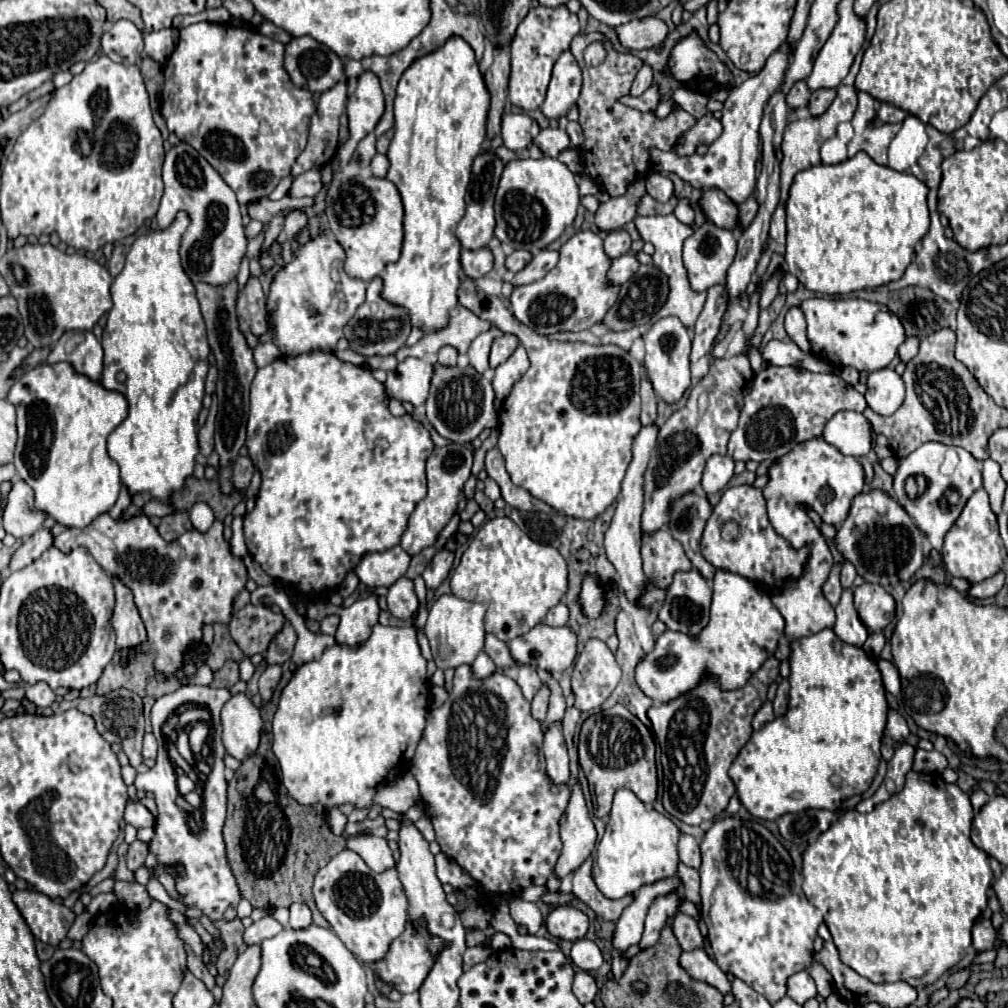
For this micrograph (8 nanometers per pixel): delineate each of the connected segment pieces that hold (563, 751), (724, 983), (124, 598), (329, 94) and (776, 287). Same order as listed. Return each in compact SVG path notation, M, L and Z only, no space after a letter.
M551 726L551 730L545 732L545 742L543 742L543 754L547 760L547 776L555 786L569 784L569 758L567 758L567 746L565 738L559 726Z
M703 948L693 950L693 952L683 952L679 958L679 964L691 978L719 988L725 996L733 994L725 972L707 956L707 952Z
M115 582L117 606L113 614L113 628L117 634L117 648L139 648L147 642L145 626L139 618L139 612L133 604L131 590L127 590L121 582Z
M339 82L339 86L333 86L331 90L321 94L317 112L311 118L309 144L299 154L291 170L293 180L305 170L323 168L335 156L339 136L339 116L345 112L345 102L347 102L347 82Z
M777 268L777 272L765 282L765 286L763 286L763 290L761 290L761 308L767 308L771 302L773 302L773 298L779 294L779 290L781 290L781 274L783 274L783 268Z

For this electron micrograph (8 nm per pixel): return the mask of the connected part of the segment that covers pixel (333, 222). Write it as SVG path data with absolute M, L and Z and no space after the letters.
M355 176L345 182L339 196L327 206L329 230L343 246L347 260L345 272L351 278L373 280L389 262L397 262L403 246L403 204L397 186L385 178Z

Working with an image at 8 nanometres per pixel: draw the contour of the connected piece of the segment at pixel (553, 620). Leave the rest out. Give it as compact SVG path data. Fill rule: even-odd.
M557 604L545 616L547 626L567 626L567 622L569 622L569 608L565 604Z

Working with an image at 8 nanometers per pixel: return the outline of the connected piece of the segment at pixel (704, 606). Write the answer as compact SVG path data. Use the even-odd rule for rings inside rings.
M697 570L679 572L667 590L659 620L665 622L669 630L699 636L709 624L711 594L709 582Z

